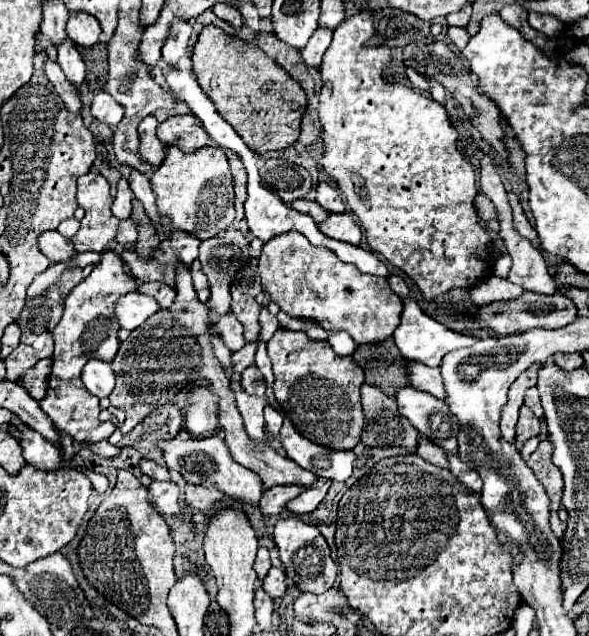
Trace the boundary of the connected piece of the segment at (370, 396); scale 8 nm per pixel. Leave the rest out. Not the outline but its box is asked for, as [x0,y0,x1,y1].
[362,384,418,450]

